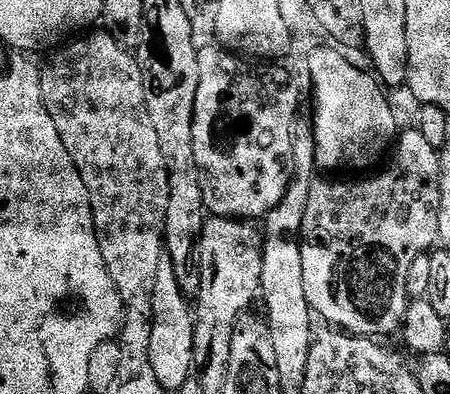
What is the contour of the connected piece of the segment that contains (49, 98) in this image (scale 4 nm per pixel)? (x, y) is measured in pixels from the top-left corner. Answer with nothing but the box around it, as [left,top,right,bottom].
[40,31,169,319]

